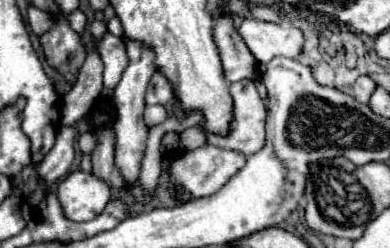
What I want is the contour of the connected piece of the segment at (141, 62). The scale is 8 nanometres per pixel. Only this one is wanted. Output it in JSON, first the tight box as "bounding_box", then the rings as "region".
{"bounding_box":[112,40,156,184],"region":[[[126,40],[126,50],[128,50],[128,68],[122,74],[122,80],[118,82],[118,86],[114,88],[114,106],[116,106],[116,120],[112,124],[114,130],[114,140],[116,140],[116,150],[114,150],[114,164],[120,170],[120,174],[124,176],[124,180],[128,184],[134,184],[140,176],[140,164],[144,158],[144,150],[146,150],[146,140],[148,140],[148,126],[142,120],[142,112],[144,112],[144,92],[148,86],[148,80],[152,78],[152,74],[156,72],[154,68],[154,52],[144,48],[138,42]]]}

